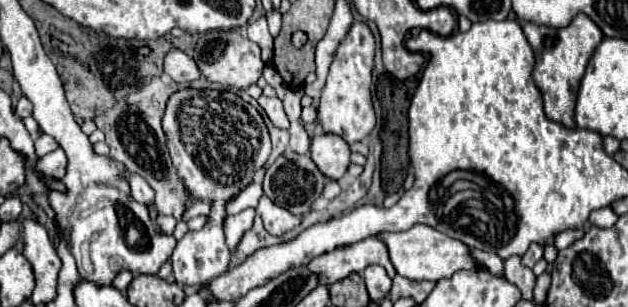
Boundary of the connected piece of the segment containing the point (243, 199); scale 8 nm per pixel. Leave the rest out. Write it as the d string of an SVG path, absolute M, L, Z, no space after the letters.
M252 181L248 187L244 187L236 197L232 197L232 201L226 203L226 213L232 215L232 213L240 213L244 211L246 207L256 207L258 199L262 197L262 183L258 181Z

